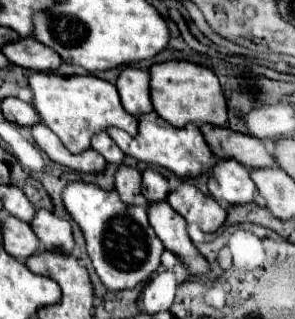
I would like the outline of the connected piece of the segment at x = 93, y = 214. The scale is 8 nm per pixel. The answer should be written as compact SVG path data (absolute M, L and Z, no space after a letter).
M72 181L62 191L62 203L68 215L78 223L86 239L86 251L100 281L112 289L132 289L146 281L160 265L162 241L148 223L146 207L126 205L116 191L104 191L98 185Z

